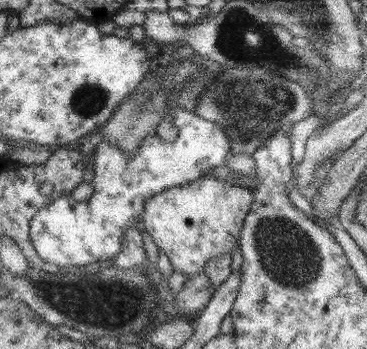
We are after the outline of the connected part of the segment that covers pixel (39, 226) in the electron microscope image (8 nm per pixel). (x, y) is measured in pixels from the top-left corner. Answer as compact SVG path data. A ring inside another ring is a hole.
M174 105L165 120L177 126L178 136L174 142L162 142L159 135L152 132L133 156L126 156L114 142L103 138L95 151L92 182L95 193L89 200L75 201L71 195L62 196L35 213L30 222L30 239L43 262L62 269L110 263L121 250L124 230L136 228L135 220L137 216L142 217L146 199L169 187L200 179L208 170L221 166L232 153L225 131L209 119Z

